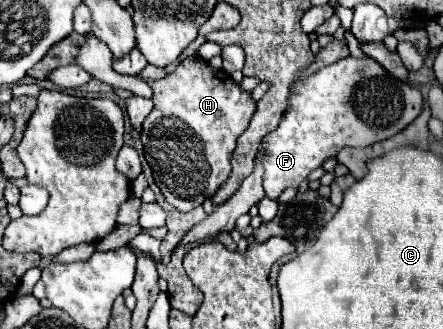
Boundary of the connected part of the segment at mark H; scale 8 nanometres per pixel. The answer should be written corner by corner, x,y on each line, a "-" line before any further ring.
196,56
182,60
178,68
166,78
146,80
146,84
154,92
154,108
142,126
144,156
154,172
154,182
158,184
166,202
178,208
180,212
194,210
206,198
212,198
216,190
230,178
230,162
232,152
236,148
236,140
248,128
250,118
256,110
256,102
250,98
248,92
240,90
240,86
224,70
214,70
208,62

